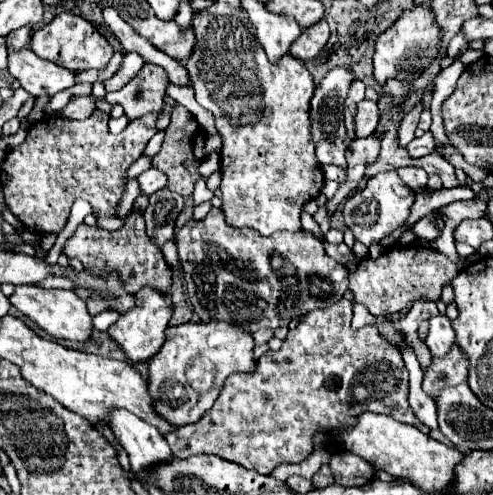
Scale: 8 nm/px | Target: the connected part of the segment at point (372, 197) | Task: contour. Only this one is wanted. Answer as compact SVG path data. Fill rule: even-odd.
M382 172L370 178L368 186L362 192L356 192L342 206L342 216L346 228L352 230L354 238L366 246L380 244L392 230L402 226L414 204L414 190L410 190L396 172Z

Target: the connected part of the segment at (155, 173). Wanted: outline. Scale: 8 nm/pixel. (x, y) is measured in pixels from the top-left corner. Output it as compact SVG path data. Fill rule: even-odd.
M150 168L138 176L138 182L140 182L142 194L154 194L154 192L166 188L166 174L162 174L162 170Z

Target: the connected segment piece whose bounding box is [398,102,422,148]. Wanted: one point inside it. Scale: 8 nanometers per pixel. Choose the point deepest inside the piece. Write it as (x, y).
(406, 129)

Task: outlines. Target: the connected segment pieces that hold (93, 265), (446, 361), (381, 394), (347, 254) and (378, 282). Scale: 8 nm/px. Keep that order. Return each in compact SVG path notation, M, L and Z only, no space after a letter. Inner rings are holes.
M142 214L128 216L126 224L114 232L100 230L98 226L80 224L76 234L66 242L64 254L68 258L78 258L86 268L94 270L96 274L118 270L120 278L126 284L126 290L130 290L132 294L142 290L142 286L150 286L152 290L158 290L166 296L172 290L172 268L166 264L162 252L146 236Z
M454 345L446 356L432 356L432 362L424 372L422 390L436 400L438 390L446 386L458 386L466 382L466 378L468 378L468 360L464 352Z
M346 298L334 302L330 308L310 310L310 314L302 316L298 326L288 332L278 352L268 350L262 354L252 374L232 374L226 378L218 400L196 424L176 428L168 434L172 454L176 458L214 454L268 476L284 462L296 464L308 458L312 452L312 434L318 428L332 432L332 428L340 424L352 424L354 416L366 410L392 416L394 420L416 426L428 434L430 428L418 422L408 404L408 370L402 362L402 354L388 340L384 340L374 326L352 330L350 320L352 302Z
M324 242L324 246L326 246L326 254L330 256L330 258L334 258L336 262L340 262L340 264L348 264L348 262L360 262L360 256L356 256L354 254L354 250L352 248L348 248L344 242L342 244L330 244L330 242Z
M410 244L410 246L386 250L378 260L364 258L364 260L356 266L356 272L350 274L350 290L354 292L354 300L360 302L360 304L364 304L374 316L390 316L390 314L396 314L396 312L406 310L414 300L418 300L418 298L422 298L422 296L426 296L428 300L438 300L438 296L440 296L440 292L442 292L442 286L448 284L458 272L460 272L460 270L456 268L456 264L452 264L452 262L450 262L444 254L440 254L438 250Z

